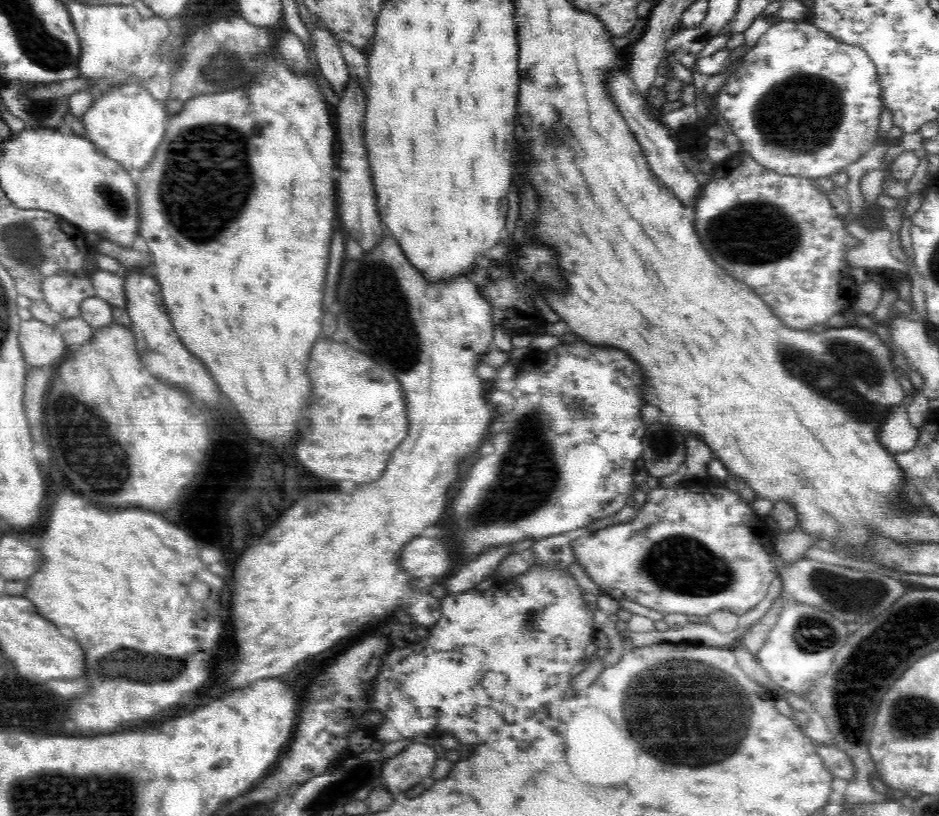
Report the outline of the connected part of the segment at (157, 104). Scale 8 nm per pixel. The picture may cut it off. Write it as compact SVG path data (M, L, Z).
M130 82L96 97L80 122L84 125L82 136L129 171L144 170L152 162L158 144L164 140L169 117L163 102L156 100L141 84Z

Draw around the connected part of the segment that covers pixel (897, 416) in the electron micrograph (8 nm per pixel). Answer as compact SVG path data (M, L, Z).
M908 405L892 408L886 418L888 422L880 428L879 441L892 454L909 451L918 442L920 430L910 423L907 412Z

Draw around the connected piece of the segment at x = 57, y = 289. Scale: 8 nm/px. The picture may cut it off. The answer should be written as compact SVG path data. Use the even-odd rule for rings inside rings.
M54 275L41 282L43 303L66 318L80 317L82 300L96 296L91 277L80 275Z

